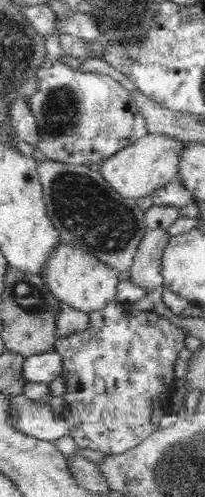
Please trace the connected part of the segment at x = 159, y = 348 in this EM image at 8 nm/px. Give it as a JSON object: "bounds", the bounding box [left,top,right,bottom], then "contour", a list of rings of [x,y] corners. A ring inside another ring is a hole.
{"bounds":[54,302,185,456],"contour":[[[119,302],[109,303],[103,310],[97,312],[89,312],[89,319],[91,319],[91,328],[71,334],[71,336],[57,336],[54,350],[63,356],[63,378],[65,378],[66,392],[62,395],[66,400],[65,405],[65,419],[73,425],[73,434],[71,437],[81,449],[100,450],[106,456],[121,455],[123,452],[128,452],[131,448],[136,448],[143,440],[145,440],[152,432],[157,432],[161,429],[161,420],[169,414],[171,408],[172,391],[175,389],[175,383],[178,380],[175,374],[175,364],[179,360],[179,352],[185,347],[185,329],[179,328],[171,323],[169,319],[164,318],[163,315],[158,315],[155,311],[137,311],[130,310],[127,304]]]}

